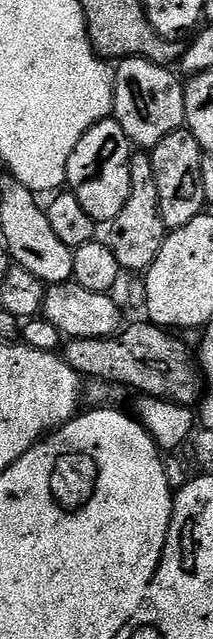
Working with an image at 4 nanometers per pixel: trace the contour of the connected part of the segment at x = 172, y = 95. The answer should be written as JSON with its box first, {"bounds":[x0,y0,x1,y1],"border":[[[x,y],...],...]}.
{"bounds":[112,59,185,149],"border":[[[122,59],[116,64],[113,81],[113,113],[112,118],[127,133],[130,143],[137,149],[152,149],[171,133],[185,127],[185,89],[182,80],[172,75],[168,66],[152,63],[150,59]]]}

